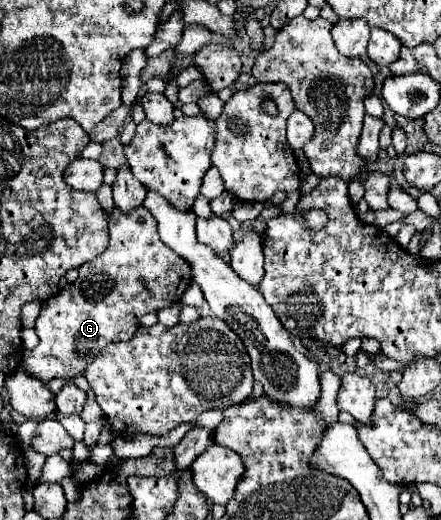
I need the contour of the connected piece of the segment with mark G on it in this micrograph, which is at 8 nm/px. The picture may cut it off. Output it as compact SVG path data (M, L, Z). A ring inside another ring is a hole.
M140 206L130 214L122 214L116 208L108 220L108 248L98 258L80 266L76 282L42 300L42 310L36 320L40 344L24 354L26 370L42 382L82 374L110 342L130 340L144 314L180 302L192 282L190 266L160 240L156 220L148 210Z

